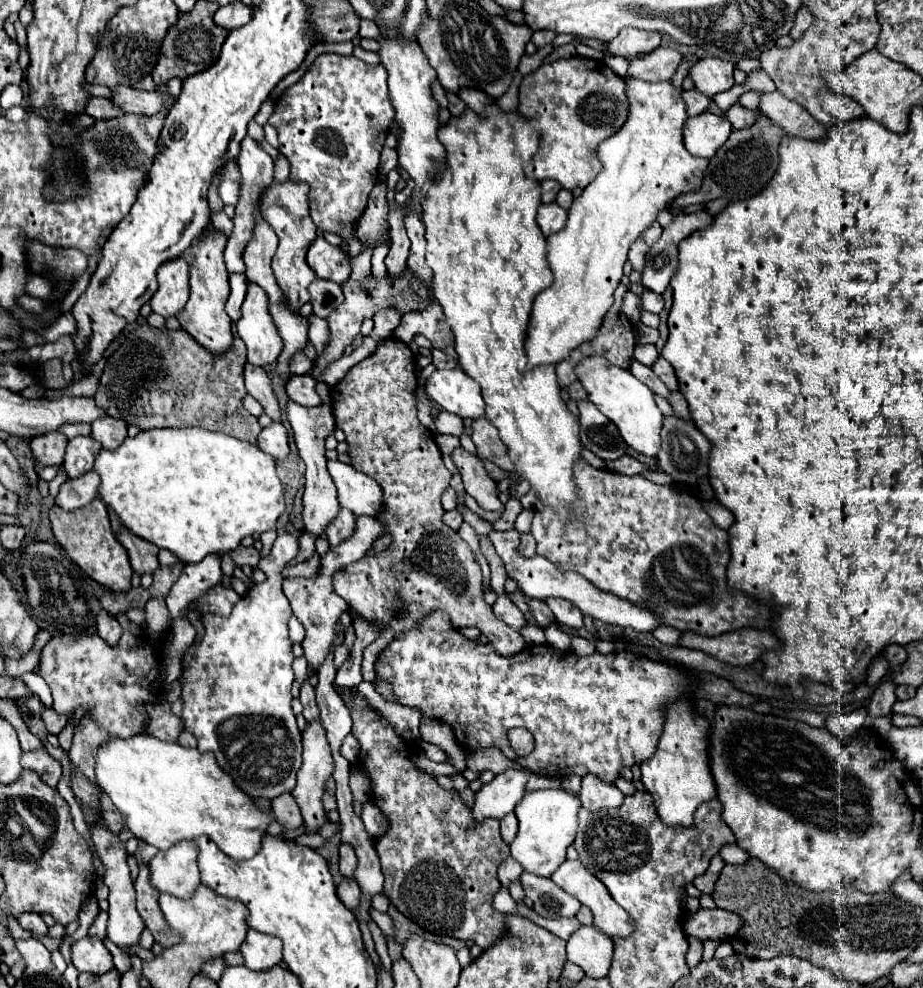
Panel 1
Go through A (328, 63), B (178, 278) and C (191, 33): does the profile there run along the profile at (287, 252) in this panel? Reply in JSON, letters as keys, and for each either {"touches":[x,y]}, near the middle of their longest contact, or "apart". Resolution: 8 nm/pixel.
{"A":{"touches":[307,199]},"B":"apart","C":"apart"}

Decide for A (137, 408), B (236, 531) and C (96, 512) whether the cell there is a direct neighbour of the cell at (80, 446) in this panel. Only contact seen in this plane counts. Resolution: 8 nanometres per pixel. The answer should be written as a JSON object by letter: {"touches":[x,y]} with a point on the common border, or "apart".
{"A":"apart","B":{"touches":[94,458]},"C":"apart"}

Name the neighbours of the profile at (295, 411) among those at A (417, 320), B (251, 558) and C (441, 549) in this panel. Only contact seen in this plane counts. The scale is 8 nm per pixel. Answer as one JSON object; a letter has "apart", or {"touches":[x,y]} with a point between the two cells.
{"A":"apart","B":"apart","C":{"touches":[333,415]}}

